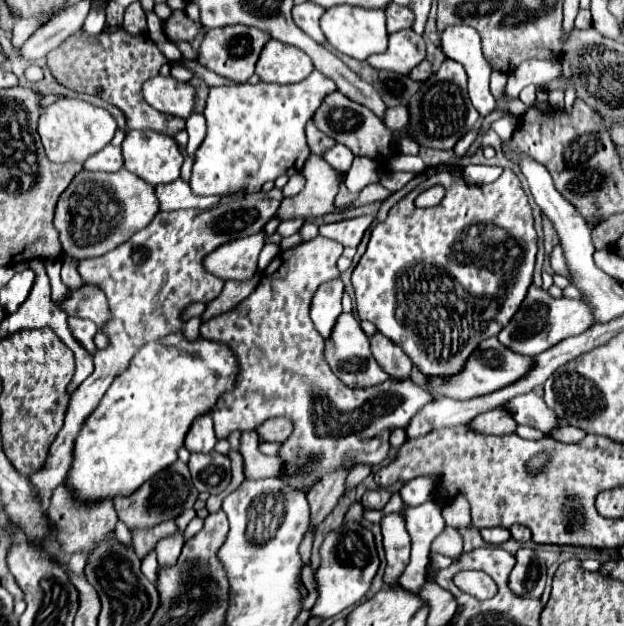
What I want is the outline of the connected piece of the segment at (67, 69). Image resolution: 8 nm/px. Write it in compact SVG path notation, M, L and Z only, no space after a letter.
M117 28L115 32L101 32L97 36L77 30L47 56L47 66L61 86L81 94L101 96L105 102L117 106L125 114L129 130L149 128L167 136L175 136L185 128L185 120L151 108L141 92L143 82L155 76L157 64L165 64L165 56L149 38L149 34L133 36L123 28Z

